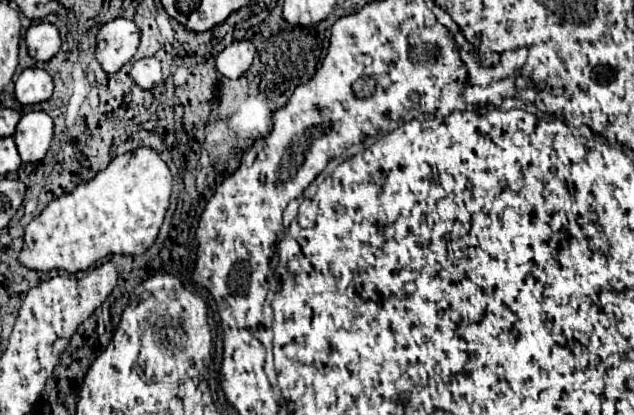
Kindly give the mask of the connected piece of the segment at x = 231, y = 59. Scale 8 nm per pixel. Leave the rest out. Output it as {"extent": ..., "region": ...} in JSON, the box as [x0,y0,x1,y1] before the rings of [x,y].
{"extent":[215,40,255,80],"region":[[[239,40],[219,52],[215,66],[223,76],[235,80],[249,70],[253,56],[255,56],[255,46],[249,40]]]}

